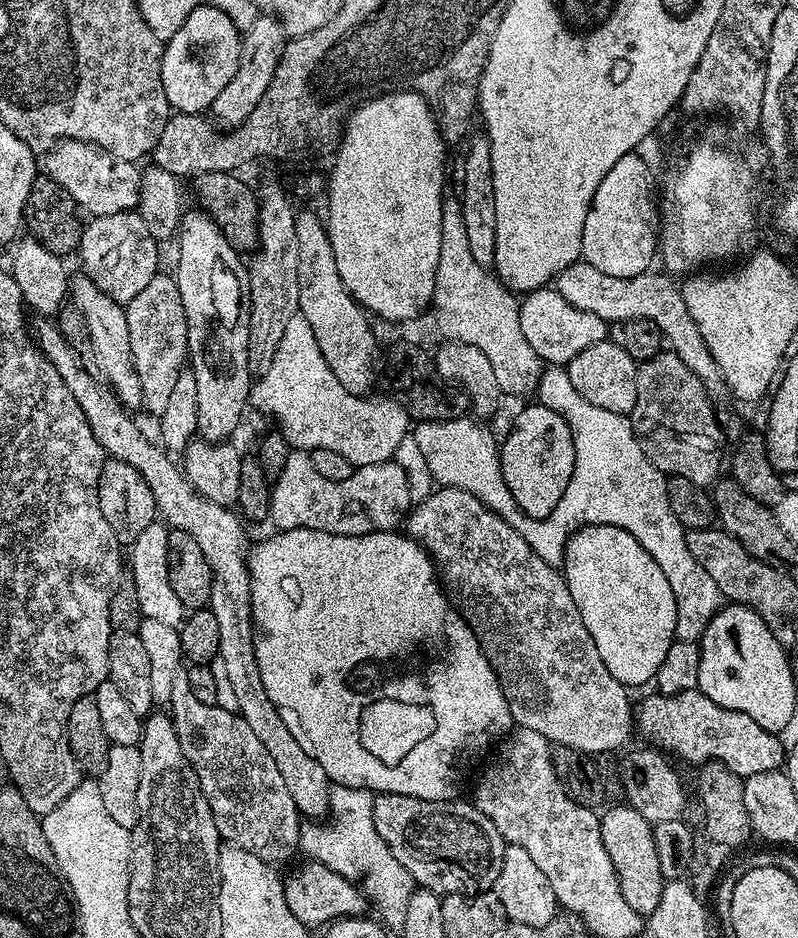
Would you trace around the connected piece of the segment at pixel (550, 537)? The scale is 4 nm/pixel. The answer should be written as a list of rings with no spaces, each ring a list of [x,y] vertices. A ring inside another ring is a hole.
[[[548,366],[540,375],[540,385],[534,393],[535,399],[546,405],[550,410],[562,414],[572,431],[574,438],[574,474],[570,478],[570,486],[566,486],[566,494],[562,494],[562,502],[554,506],[554,510],[546,518],[535,520],[523,512],[514,502],[506,482],[502,478],[502,466],[500,465],[500,450],[498,440],[491,436],[484,428],[475,424],[475,419],[461,418],[459,420],[421,420],[411,429],[411,443],[416,443],[428,472],[437,481],[437,485],[446,488],[461,488],[470,494],[474,494],[490,510],[497,512],[502,519],[538,554],[538,558],[545,560],[547,564],[560,566],[564,563],[564,545],[569,536],[577,528],[585,524],[613,524],[619,528],[625,528],[658,562],[662,574],[666,574],[666,582],[670,582],[670,590],[674,590],[674,606],[676,607],[676,639],[699,641],[703,636],[706,626],[712,621],[712,616],[722,607],[722,597],[718,590],[718,582],[706,574],[706,570],[690,554],[686,529],[680,525],[678,518],[674,518],[674,510],[670,510],[670,498],[668,497],[668,482],[664,473],[659,472],[646,458],[642,446],[632,429],[632,422],[628,416],[614,414],[614,410],[602,410],[602,406],[594,406],[594,402],[586,402],[578,390],[574,390],[570,382],[570,374],[567,367]]]

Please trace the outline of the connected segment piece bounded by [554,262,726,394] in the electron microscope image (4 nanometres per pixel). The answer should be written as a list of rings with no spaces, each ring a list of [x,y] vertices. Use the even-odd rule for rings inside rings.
[[[577,262],[556,275],[554,287],[566,302],[580,310],[590,310],[590,314],[598,314],[598,318],[606,321],[653,320],[660,326],[661,337],[672,343],[671,351],[704,383],[705,391],[709,394],[725,391],[724,374],[718,362],[714,362],[714,354],[710,354],[694,318],[690,318],[690,310],[686,310],[683,291],[670,277],[649,270],[634,278],[614,278],[602,274],[602,270],[594,270],[594,266]]]

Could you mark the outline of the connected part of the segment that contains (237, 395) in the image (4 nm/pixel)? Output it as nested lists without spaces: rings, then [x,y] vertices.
[[[203,210],[188,211],[181,217],[181,224],[177,235],[178,248],[178,268],[174,271],[174,279],[179,286],[179,293],[182,294],[183,310],[187,316],[187,338],[191,371],[195,374],[195,381],[198,389],[198,432],[203,439],[209,442],[220,442],[228,436],[240,424],[240,419],[244,416],[244,407],[247,409],[250,404],[250,393],[254,383],[254,373],[248,368],[248,339],[250,338],[250,286],[248,285],[248,268],[242,261],[241,253],[236,252],[226,242],[226,238],[221,234],[220,228],[212,221],[208,213]]]

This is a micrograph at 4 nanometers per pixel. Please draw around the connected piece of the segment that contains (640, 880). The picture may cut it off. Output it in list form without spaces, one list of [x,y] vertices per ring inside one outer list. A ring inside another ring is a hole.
[[[621,802],[617,808],[610,808],[600,816],[606,854],[610,854],[610,862],[614,862],[614,870],[618,874],[618,882],[626,902],[634,906],[636,912],[651,914],[662,898],[666,883],[662,866],[659,864],[658,850],[655,848],[653,825],[627,803]]]

